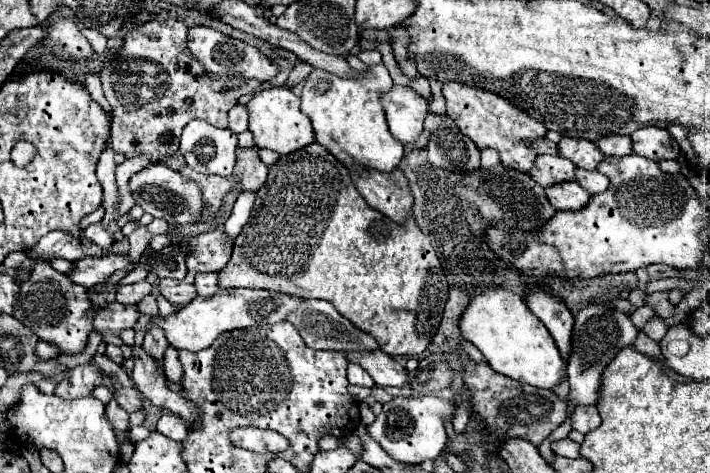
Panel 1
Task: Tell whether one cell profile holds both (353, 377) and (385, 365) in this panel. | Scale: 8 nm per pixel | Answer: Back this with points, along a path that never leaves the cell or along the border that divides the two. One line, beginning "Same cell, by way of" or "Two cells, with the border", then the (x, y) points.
Two cells, with the border (349, 362), (361, 365), (362, 369), (367, 371), (368, 375), (374, 380), (375, 386)

